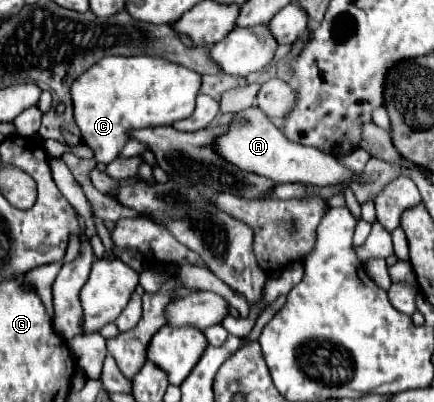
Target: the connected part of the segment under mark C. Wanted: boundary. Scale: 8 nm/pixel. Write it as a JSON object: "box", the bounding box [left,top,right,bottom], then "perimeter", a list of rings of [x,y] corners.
{"box":[71,57,201,165],"perimeter":[[[103,57],[73,81],[71,85],[73,117],[79,127],[83,143],[95,151],[95,161],[107,165],[119,157],[133,129],[173,125],[175,121],[189,117],[195,109],[195,97],[199,93],[199,87],[201,87],[199,73],[193,73],[191,69],[173,65],[169,61],[161,61],[159,57]]]}

